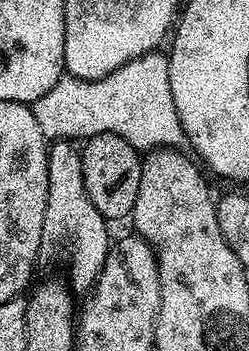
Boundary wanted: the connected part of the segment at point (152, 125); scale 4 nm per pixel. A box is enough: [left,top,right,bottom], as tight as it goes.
[31,50,186,153]

